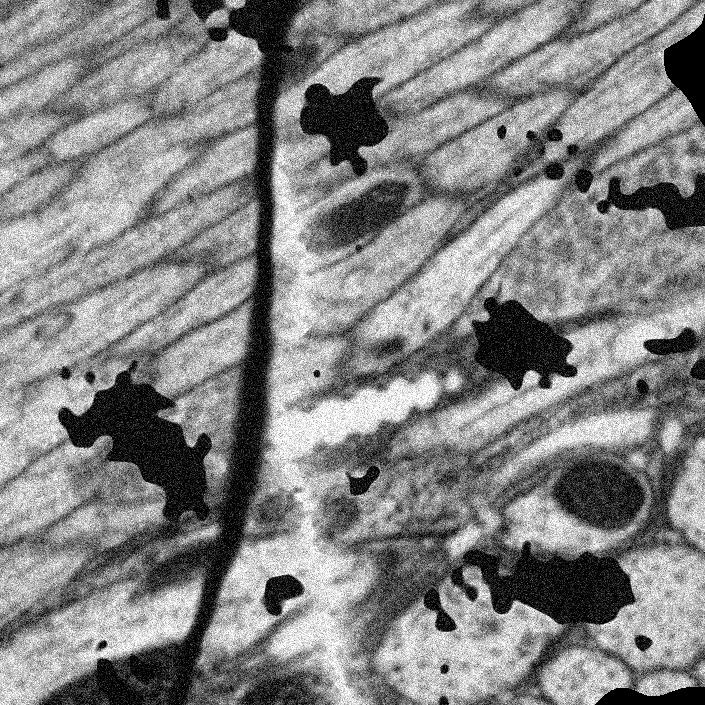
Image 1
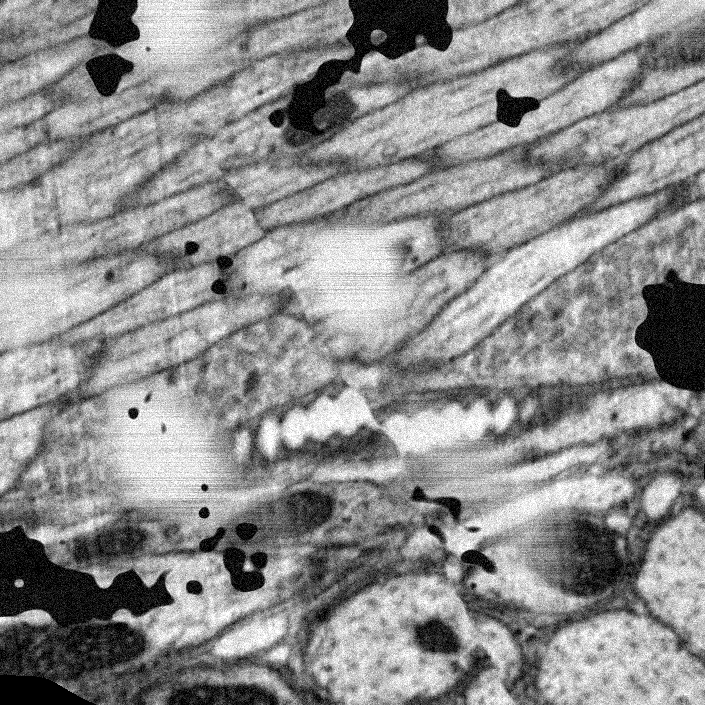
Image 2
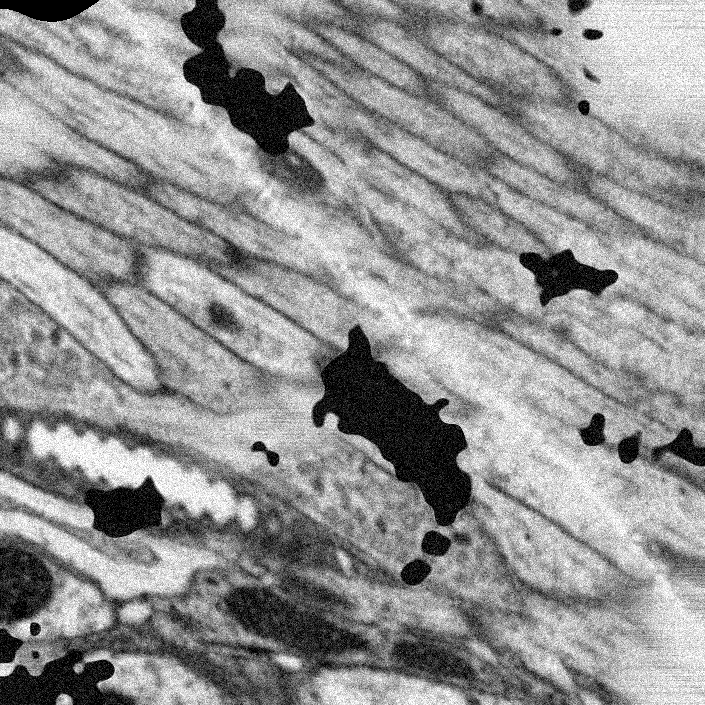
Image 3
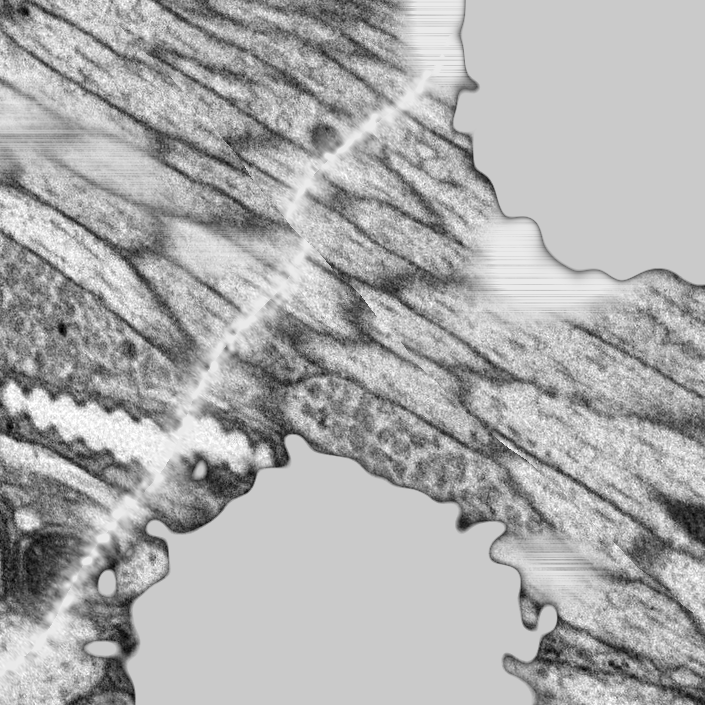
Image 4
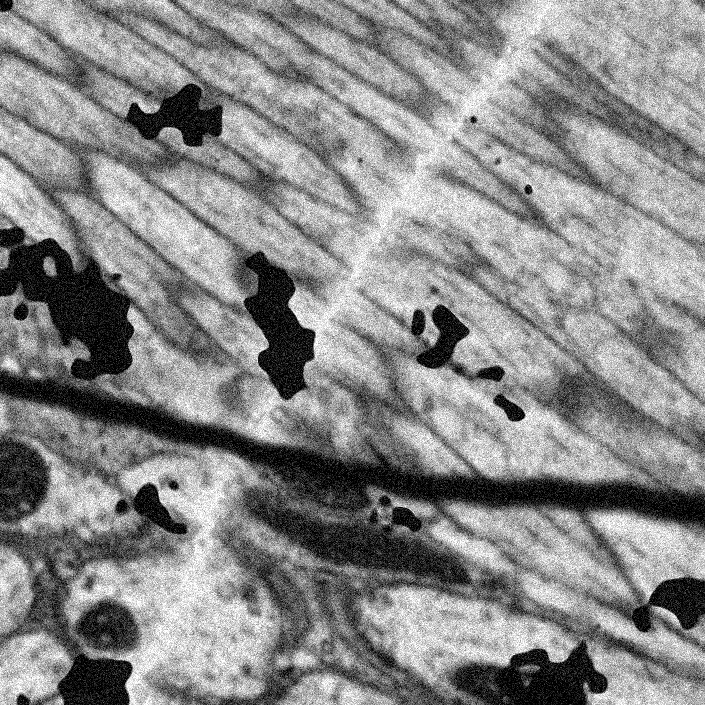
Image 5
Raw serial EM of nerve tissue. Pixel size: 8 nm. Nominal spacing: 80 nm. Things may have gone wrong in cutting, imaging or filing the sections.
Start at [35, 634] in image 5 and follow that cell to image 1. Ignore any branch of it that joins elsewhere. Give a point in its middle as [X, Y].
[590, 687]

